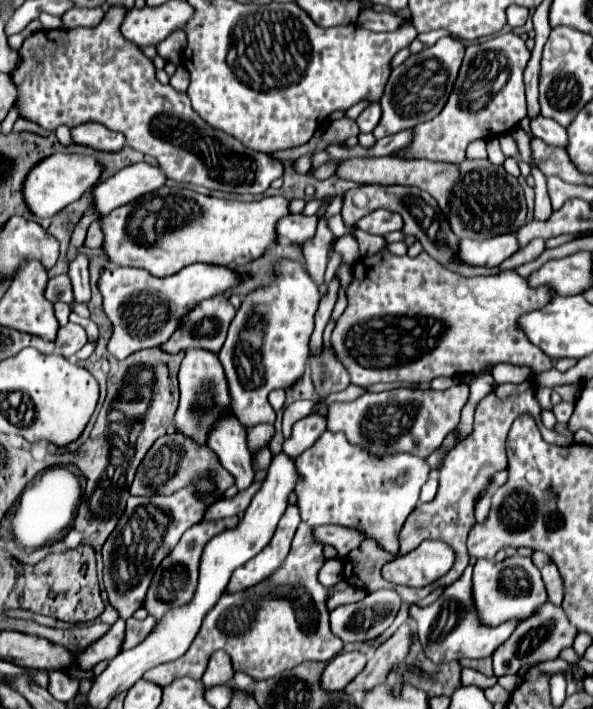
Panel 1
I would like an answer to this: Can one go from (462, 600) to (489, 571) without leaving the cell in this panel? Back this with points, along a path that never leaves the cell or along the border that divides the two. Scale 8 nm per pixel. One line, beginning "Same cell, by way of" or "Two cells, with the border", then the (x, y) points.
Two cells, with the border (473, 565), (473, 599), (481, 623), (488, 626), (499, 626), (511, 619), (519, 619), (520, 621)

